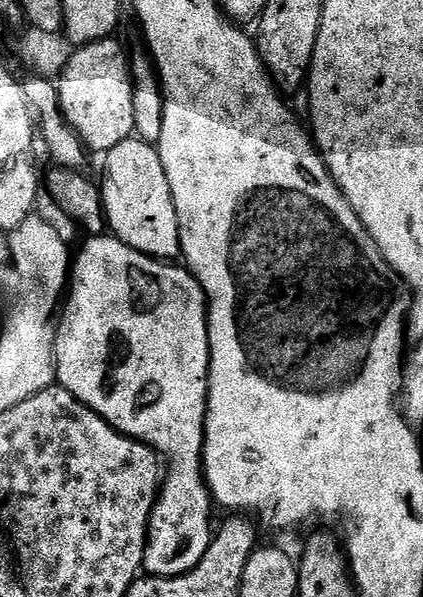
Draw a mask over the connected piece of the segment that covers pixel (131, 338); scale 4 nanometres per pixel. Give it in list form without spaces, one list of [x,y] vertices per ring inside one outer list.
[[[92,236],[85,239],[83,249],[77,251],[70,265],[69,295],[62,305],[61,315],[57,320],[55,333],[55,375],[58,383],[69,389],[80,402],[87,408],[92,408],[102,420],[107,420],[124,436],[130,436],[133,440],[139,440],[142,444],[148,444],[159,453],[166,465],[165,475],[161,480],[159,498],[155,501],[155,509],[151,512],[151,521],[147,527],[147,549],[143,559],[144,569],[153,576],[180,576],[189,570],[193,570],[205,558],[205,550],[209,550],[213,535],[213,523],[211,524],[211,508],[213,501],[211,492],[207,488],[207,482],[203,474],[203,431],[207,421],[207,379],[209,378],[209,366],[211,365],[211,351],[209,350],[209,334],[207,333],[207,296],[203,293],[195,275],[186,267],[178,263],[154,258],[135,258],[139,260],[114,260],[111,256],[103,256],[104,237]]]

